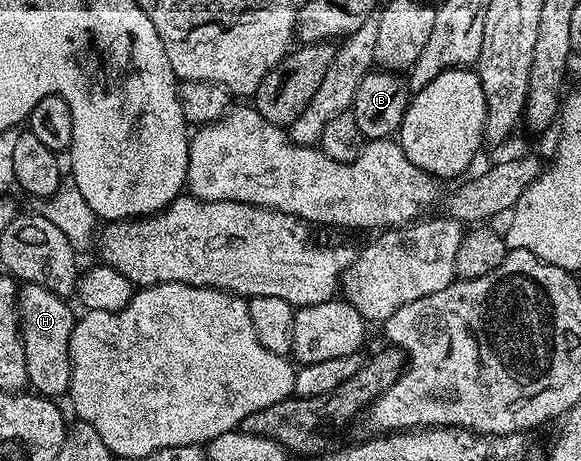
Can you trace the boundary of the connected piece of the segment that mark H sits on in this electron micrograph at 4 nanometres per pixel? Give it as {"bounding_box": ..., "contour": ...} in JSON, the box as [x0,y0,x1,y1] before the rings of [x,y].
{"bounding_box":[17,284,77,399],"contour":[[[24,284],[19,290],[17,312],[25,347],[27,383],[40,397],[59,399],[71,388],[69,339],[73,335],[77,313],[67,304],[64,298],[53,295],[53,291],[45,291],[45,287]]]}

